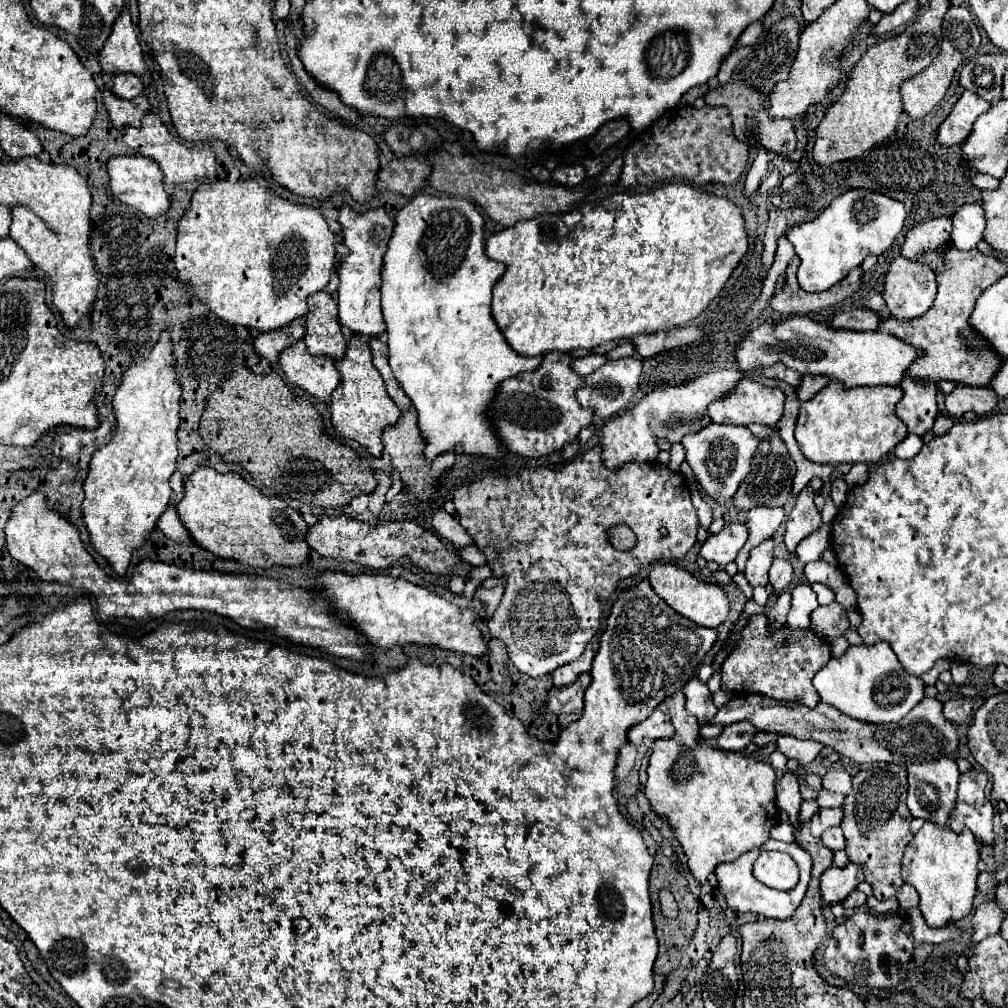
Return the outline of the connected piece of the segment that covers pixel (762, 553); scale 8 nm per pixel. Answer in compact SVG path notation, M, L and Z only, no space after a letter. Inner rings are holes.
M769 538L751 550L747 566L745 566L745 578L751 582L751 586L753 584L765 586L769 582L767 572L769 572L771 560L773 560L773 548L775 548L775 540Z

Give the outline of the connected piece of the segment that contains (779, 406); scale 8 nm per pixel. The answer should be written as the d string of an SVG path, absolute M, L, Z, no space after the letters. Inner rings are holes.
M747 378L739 380L735 392L715 398L707 406L709 418L719 424L747 426L751 422L775 426L783 416L785 394L779 388L767 388Z

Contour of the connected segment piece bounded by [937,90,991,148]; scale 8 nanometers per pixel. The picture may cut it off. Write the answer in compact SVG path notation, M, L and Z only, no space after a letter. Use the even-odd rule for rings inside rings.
M965 90L961 94L961 98L957 100L957 104L953 106L951 114L939 126L937 142L945 148L961 146L967 140L967 136L971 134L977 116L985 114L989 108L991 108L989 102L985 102L977 94L971 94Z

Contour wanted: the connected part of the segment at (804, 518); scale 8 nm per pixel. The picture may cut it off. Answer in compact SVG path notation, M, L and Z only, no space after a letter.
M813 478L797 496L797 504L785 524L785 546L789 548L789 552L795 552L795 546L809 536L811 532L815 532L821 526L821 514L817 510L817 506L813 504L815 494L821 490L823 482L819 478Z

